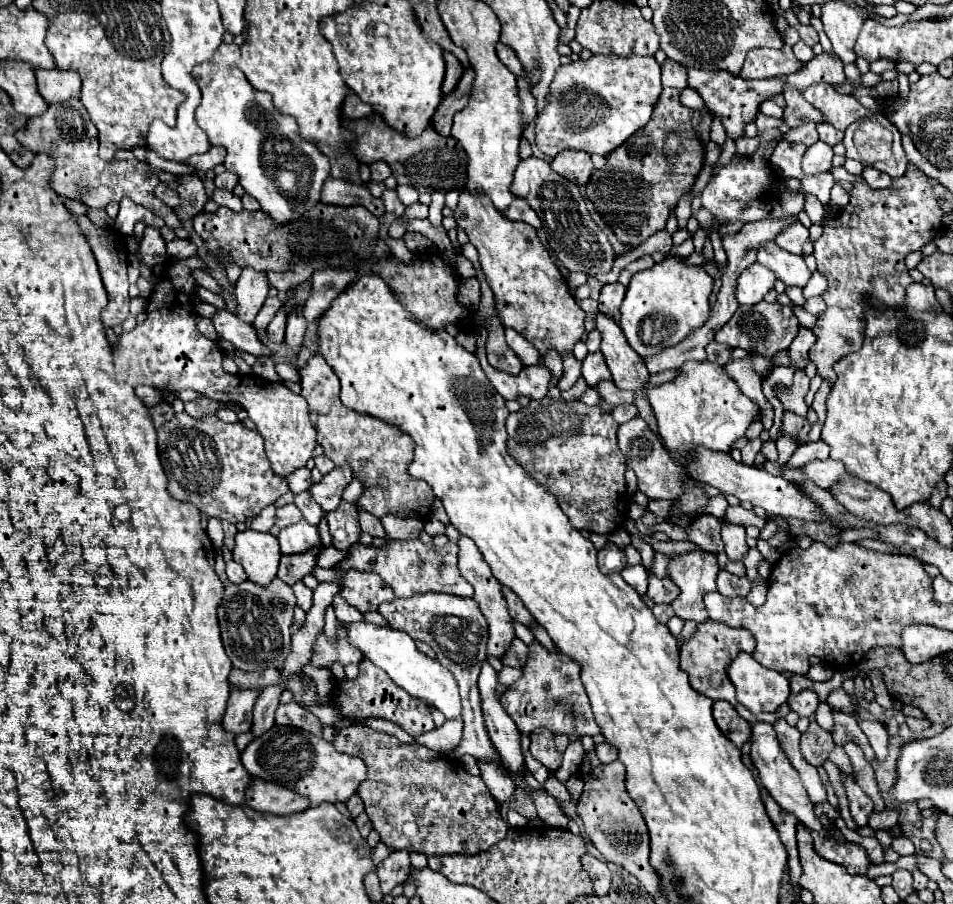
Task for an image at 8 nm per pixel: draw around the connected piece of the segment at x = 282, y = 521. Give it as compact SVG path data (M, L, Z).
M284 505L284 507L280 507L278 511L276 511L276 525L280 527L280 529L284 529L284 527L288 527L288 525L294 525L294 523L298 523L302 519L302 513L300 513L300 509L296 507L296 505Z

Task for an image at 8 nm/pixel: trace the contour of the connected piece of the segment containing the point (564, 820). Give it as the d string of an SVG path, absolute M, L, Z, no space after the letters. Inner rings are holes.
M532 791L532 799L538 809L538 817L542 819L544 825L562 827L562 829L568 827L568 817L560 811L554 797L550 797L546 791Z

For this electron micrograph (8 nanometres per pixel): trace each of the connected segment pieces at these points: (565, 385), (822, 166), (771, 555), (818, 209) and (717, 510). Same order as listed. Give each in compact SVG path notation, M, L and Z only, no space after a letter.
M564 351L562 353L562 361L564 361L564 377L558 381L558 389L560 391L566 391L566 389L570 389L574 383L576 383L576 379L580 377L580 361L572 355L572 351Z
M822 141L810 145L802 157L804 175L818 175L818 173L830 171L832 169L832 157L834 157L834 153L832 153L830 145L826 145Z
M757 539L757 549L763 558L771 564L774 564L781 555L777 549L772 548L767 541L762 539Z
M804 193L804 211L808 213L808 217L810 217L810 221L812 223L822 223L822 217L824 217L824 207L822 207L822 203L816 199L816 197L812 197L812 193Z
M718 493L716 497L710 497L708 499L708 505L702 509L702 515L712 515L712 517L722 519L722 515L726 513L726 509L728 509L728 503L726 503L724 495Z

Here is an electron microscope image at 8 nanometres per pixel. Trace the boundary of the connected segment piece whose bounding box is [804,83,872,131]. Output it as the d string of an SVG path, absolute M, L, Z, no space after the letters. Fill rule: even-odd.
M816 83L810 85L804 93L808 103L812 103L816 109L820 109L830 125L834 125L840 131L846 131L846 127L862 117L872 115L870 109L866 109L856 97L852 95L840 95L832 89L828 83Z

